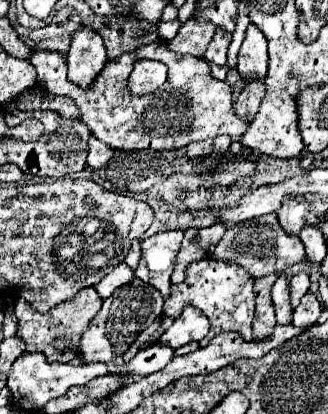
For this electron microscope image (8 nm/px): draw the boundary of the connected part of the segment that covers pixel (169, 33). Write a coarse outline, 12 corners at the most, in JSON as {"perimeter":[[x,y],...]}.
{"perimeter":[[179,19],[159,23],[159,37],[173,39],[181,25]]}

